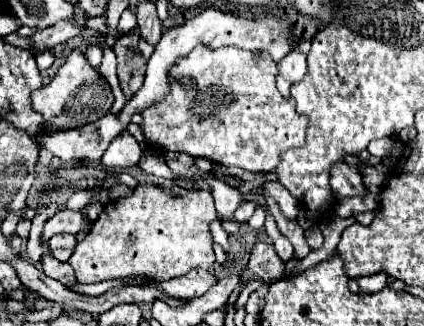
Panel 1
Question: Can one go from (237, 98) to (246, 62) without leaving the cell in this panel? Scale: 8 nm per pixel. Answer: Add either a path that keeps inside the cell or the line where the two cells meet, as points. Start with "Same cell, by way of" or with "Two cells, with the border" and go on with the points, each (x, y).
Same cell, by way of (240, 80)

